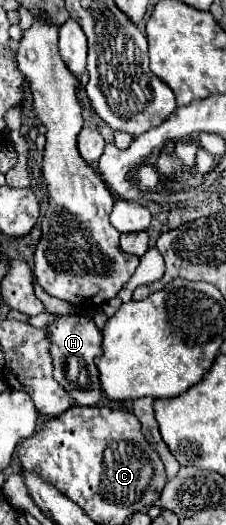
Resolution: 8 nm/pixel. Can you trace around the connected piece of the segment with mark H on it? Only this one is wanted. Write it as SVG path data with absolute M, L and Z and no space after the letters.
M64 315L58 317L56 323L48 325L48 335L52 339L50 355L54 359L54 379L74 397L76 405L96 407L100 403L108 403L110 399L104 399L104 393L100 391L98 367L94 363L94 359L102 355L102 333L94 321L78 315Z

